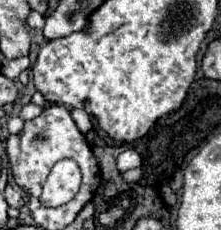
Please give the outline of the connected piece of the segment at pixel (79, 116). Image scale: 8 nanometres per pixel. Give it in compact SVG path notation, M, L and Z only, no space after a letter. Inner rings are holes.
M73 109L71 115L73 115L73 121L77 123L77 127L79 127L81 133L89 133L91 131L91 127L93 127L91 119L89 119L89 115L83 109Z

